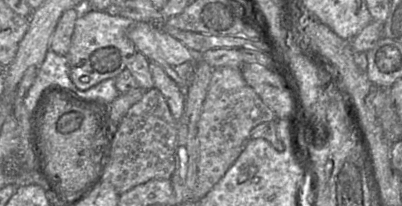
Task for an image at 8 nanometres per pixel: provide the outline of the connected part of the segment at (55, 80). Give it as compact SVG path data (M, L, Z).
M48 50L42 64L38 68L33 84L29 87L24 97L24 105L30 114L36 105L41 91L51 84L77 90L77 87L70 79L68 59L53 50Z

